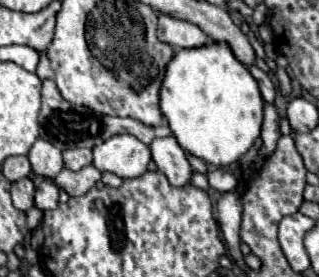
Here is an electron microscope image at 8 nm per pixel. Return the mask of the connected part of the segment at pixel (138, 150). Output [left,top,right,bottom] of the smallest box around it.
[93,134,149,178]

